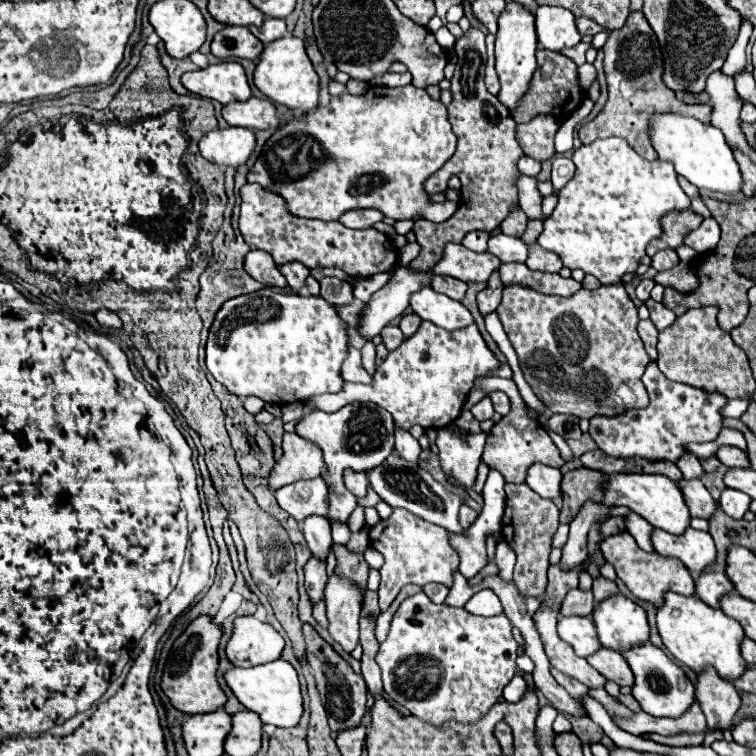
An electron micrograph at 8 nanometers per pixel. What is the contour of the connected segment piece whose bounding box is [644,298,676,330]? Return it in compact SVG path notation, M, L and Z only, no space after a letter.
M648 298L644 304L646 304L646 308L650 310L650 320L656 324L656 328L658 328L658 330L668 328L668 326L676 320L676 314L674 314L672 310L668 310L664 304L654 302L652 298Z

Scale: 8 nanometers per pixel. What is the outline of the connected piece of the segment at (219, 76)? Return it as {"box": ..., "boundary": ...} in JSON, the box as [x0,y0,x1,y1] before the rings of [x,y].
{"box":[182,62,252,104],"boundary":[[[220,62],[204,70],[186,72],[182,76],[182,84],[190,92],[220,104],[244,102],[252,96],[246,72],[238,62]]]}

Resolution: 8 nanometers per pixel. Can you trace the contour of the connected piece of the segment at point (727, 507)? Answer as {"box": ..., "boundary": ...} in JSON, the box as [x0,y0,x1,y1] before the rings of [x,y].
{"box":[720,488,750,518],"boundary":[[[726,488],[724,492],[722,492],[722,496],[720,496],[720,506],[722,506],[722,510],[728,514],[728,516],[732,516],[732,518],[742,518],[746,512],[748,512],[748,508],[750,508],[750,496],[746,496],[746,494],[742,494],[742,492],[738,492],[738,490],[730,490],[730,488]]]}

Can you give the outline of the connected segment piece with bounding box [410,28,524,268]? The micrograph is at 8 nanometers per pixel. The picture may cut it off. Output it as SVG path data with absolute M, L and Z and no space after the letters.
M470 28L456 42L458 64L452 76L452 102L448 106L448 120L452 124L452 132L458 136L458 146L454 156L426 180L426 190L436 194L446 190L446 180L450 176L458 176L462 180L460 190L460 206L454 216L448 220L434 224L430 220L416 220L414 232L416 240L422 246L422 252L416 260L412 260L412 268L432 268L444 256L444 246L448 242L462 242L464 236L472 230L492 232L498 228L506 216L518 206L518 188L516 182L520 178L520 170L516 162L524 156L522 146L516 140L516 120L510 110L498 102L494 94L490 94L484 86L484 68L486 68L486 44L484 32L478 28Z

